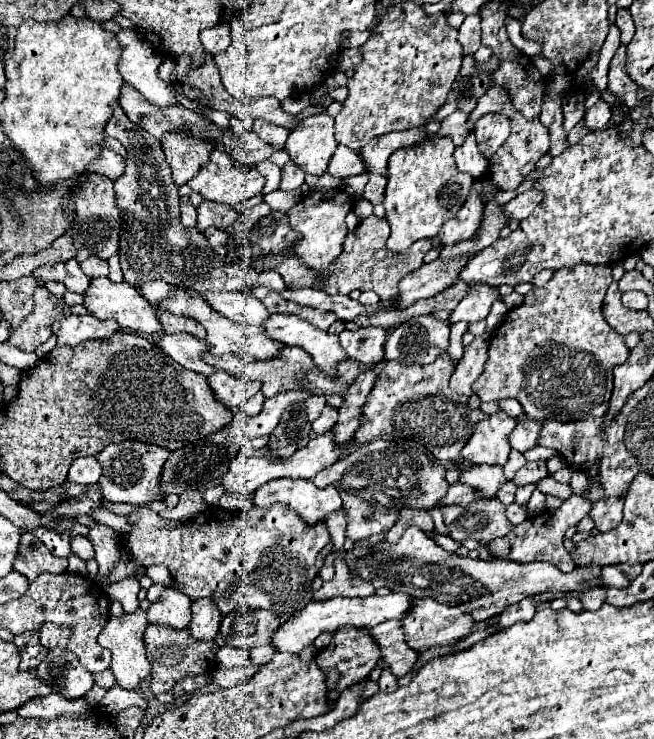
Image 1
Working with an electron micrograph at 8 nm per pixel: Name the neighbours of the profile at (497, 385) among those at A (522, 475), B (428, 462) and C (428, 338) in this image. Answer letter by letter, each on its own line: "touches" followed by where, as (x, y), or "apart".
A: apart
B: apart
C: apart

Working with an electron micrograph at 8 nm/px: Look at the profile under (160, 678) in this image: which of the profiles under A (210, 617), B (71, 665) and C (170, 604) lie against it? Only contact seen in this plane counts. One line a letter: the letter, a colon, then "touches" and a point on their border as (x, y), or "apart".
A: touches (196, 639)
B: apart
C: touches (167, 626)

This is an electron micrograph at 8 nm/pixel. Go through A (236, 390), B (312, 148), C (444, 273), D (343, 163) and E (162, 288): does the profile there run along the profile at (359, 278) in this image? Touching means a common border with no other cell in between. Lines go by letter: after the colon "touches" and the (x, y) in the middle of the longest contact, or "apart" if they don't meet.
A: apart
B: apart
C: touches (401, 279)
D: apart
E: apart

